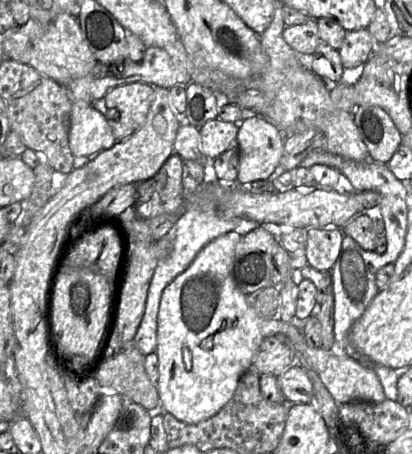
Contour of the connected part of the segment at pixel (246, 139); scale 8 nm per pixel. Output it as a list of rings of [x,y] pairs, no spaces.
[[[247,115],[239,123],[237,146],[239,149],[240,185],[256,180],[272,179],[278,172],[283,154],[282,133],[258,115]]]

